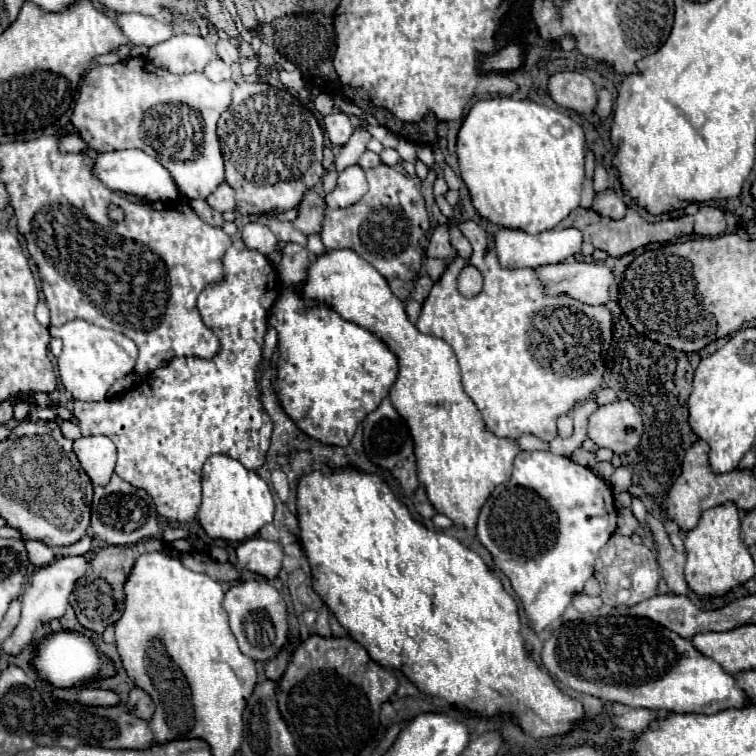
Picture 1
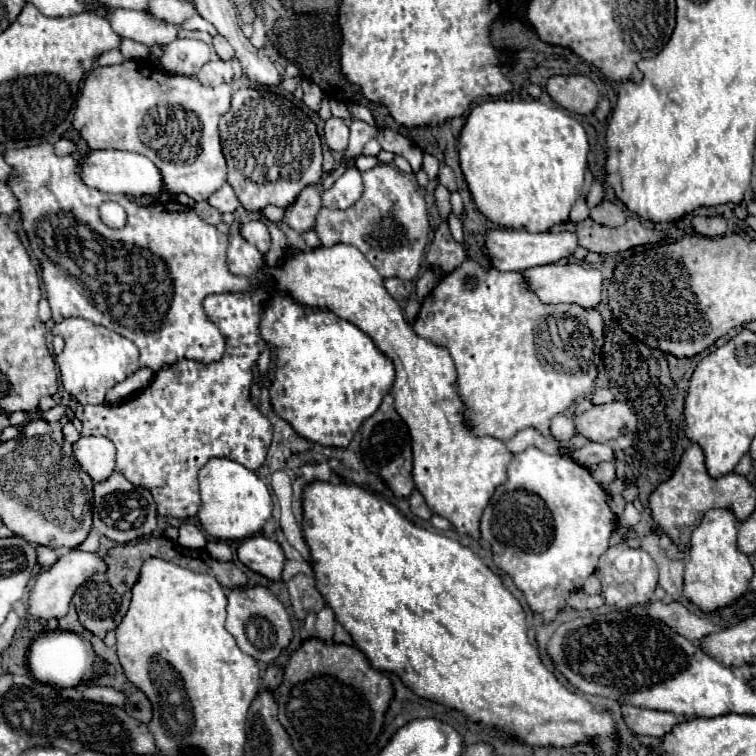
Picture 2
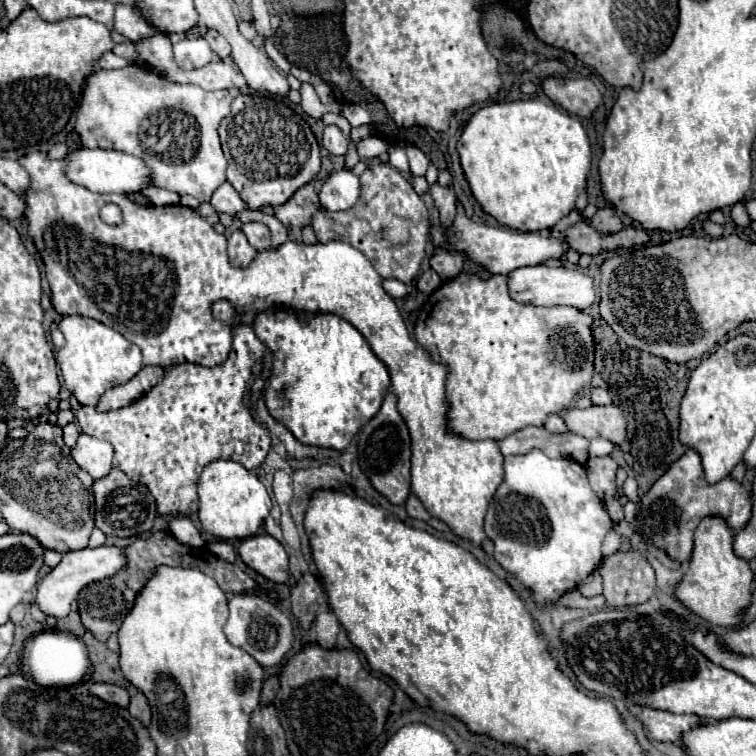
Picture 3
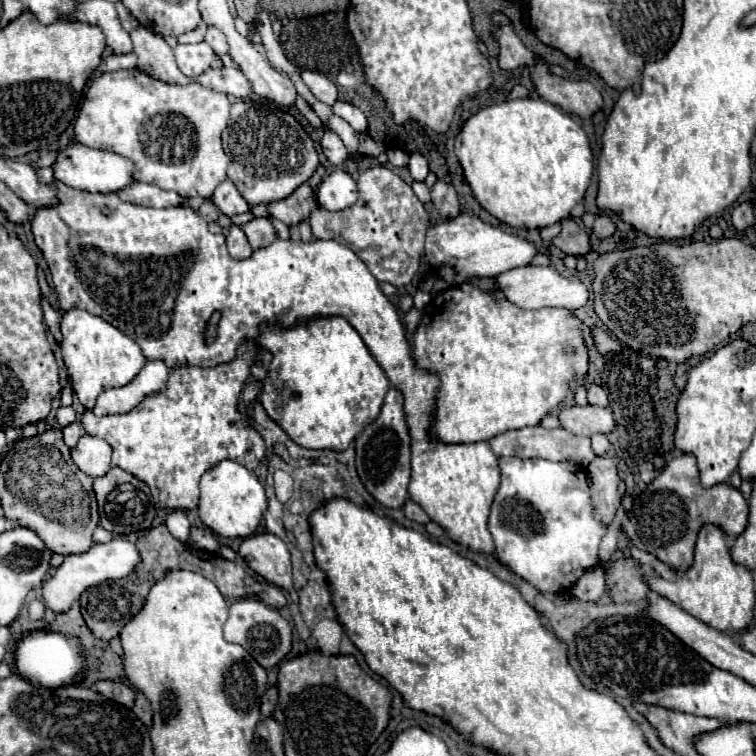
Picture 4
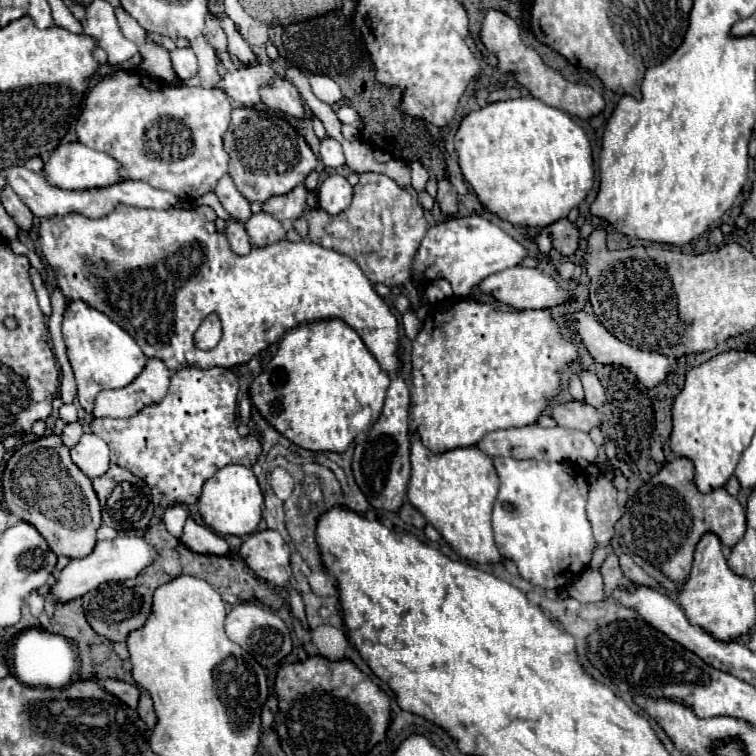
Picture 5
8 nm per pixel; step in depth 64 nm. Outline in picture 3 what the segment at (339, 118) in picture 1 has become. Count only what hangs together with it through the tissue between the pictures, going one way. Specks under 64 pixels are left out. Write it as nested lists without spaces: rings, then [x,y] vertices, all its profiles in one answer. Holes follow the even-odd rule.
[[[326,126],[324,128],[324,138],[322,138],[322,146],[334,154],[334,156],[344,156],[348,150],[348,136],[338,128],[338,126]]]

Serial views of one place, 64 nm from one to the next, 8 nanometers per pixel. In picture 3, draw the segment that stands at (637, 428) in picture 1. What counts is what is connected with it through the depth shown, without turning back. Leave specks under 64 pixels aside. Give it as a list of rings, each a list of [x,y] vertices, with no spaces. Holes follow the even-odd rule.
[[[616,404],[590,406],[586,410],[572,408],[572,410],[566,410],[562,418],[566,420],[566,426],[570,428],[570,432],[580,434],[588,440],[606,438],[612,444],[620,446],[628,438],[628,432],[626,432],[628,416]]]

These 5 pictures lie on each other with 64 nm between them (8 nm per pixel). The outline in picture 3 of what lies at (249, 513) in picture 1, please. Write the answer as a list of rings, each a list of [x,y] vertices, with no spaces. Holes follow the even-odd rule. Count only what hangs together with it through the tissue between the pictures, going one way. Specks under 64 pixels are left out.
[[[234,460],[210,462],[200,474],[198,496],[200,496],[198,518],[202,522],[202,528],[220,540],[234,540],[234,538],[242,540],[254,536],[268,518],[272,508],[272,500],[264,484],[258,480],[258,476]]]

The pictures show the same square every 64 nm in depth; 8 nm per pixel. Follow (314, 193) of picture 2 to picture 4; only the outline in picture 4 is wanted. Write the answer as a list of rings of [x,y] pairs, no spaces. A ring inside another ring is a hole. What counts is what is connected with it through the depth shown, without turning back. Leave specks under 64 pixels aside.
[[[302,184],[288,198],[272,202],[268,206],[268,212],[270,212],[270,216],[274,216],[276,220],[280,220],[288,226],[298,226],[316,208],[318,208],[318,202],[316,202],[314,190],[310,188],[310,184]]]

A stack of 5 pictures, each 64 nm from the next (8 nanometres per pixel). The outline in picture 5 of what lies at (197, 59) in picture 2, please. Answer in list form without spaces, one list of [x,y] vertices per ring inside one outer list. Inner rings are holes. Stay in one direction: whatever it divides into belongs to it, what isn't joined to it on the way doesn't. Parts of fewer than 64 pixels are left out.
[[[190,46],[176,48],[176,50],[170,52],[170,56],[172,56],[172,64],[174,64],[174,70],[176,70],[180,80],[188,80],[188,78],[192,78],[198,72],[196,54],[192,52]]]

